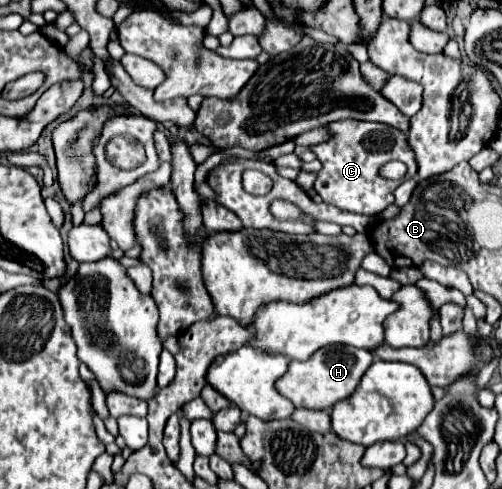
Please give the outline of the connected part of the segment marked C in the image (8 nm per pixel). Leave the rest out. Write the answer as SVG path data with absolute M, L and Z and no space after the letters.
M341 119L341 121L327 123L323 127L329 131L329 139L325 143L311 145L309 149L323 163L323 169L319 171L319 175L315 179L315 191L329 205L335 205L335 207L351 211L351 213L373 217L393 203L393 191L397 185L401 185L401 179L383 181L379 177L379 167L387 161L399 159L407 165L407 177L413 177L417 173L415 171L417 165L413 161L413 151L409 149L409 145L405 141L405 133L391 125Z

